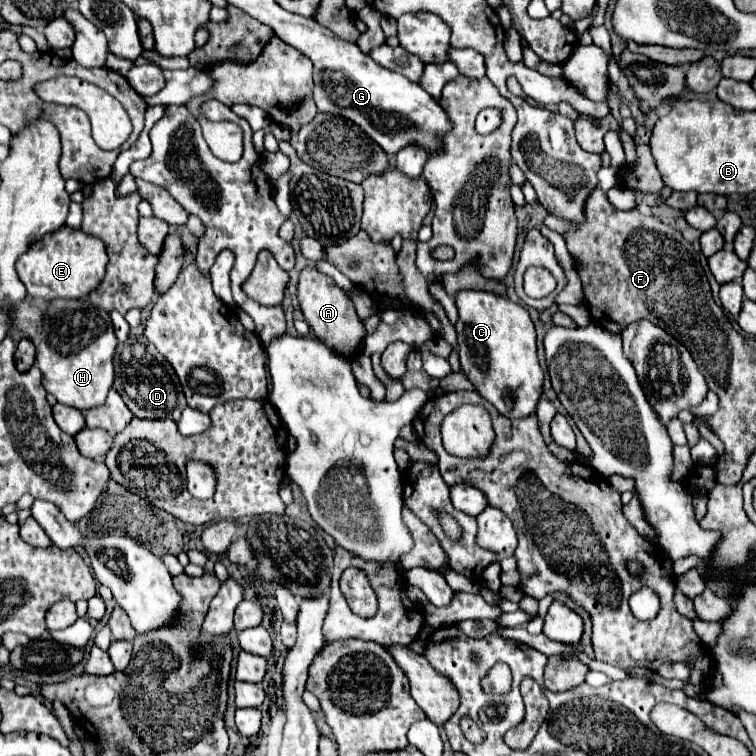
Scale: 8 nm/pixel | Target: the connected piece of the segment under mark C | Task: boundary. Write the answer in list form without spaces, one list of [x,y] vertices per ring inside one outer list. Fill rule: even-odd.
[[[463,290],[455,296],[459,320],[461,370],[477,386],[477,392],[507,418],[525,418],[535,412],[543,394],[543,370],[537,360],[537,334],[529,312],[507,296],[485,290]]]

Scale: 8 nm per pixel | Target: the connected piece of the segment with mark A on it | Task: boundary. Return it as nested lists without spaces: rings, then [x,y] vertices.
[[[307,266],[301,272],[297,288],[299,288],[297,296],[299,296],[301,310],[305,314],[307,324],[313,328],[313,334],[317,336],[317,340],[321,340],[331,350],[337,350],[337,354],[341,354],[345,358],[351,358],[353,354],[357,354],[357,350],[361,348],[361,342],[365,338],[365,330],[363,330],[363,324],[359,322],[353,302],[335,284],[335,280],[331,276],[317,272],[315,266]]]

